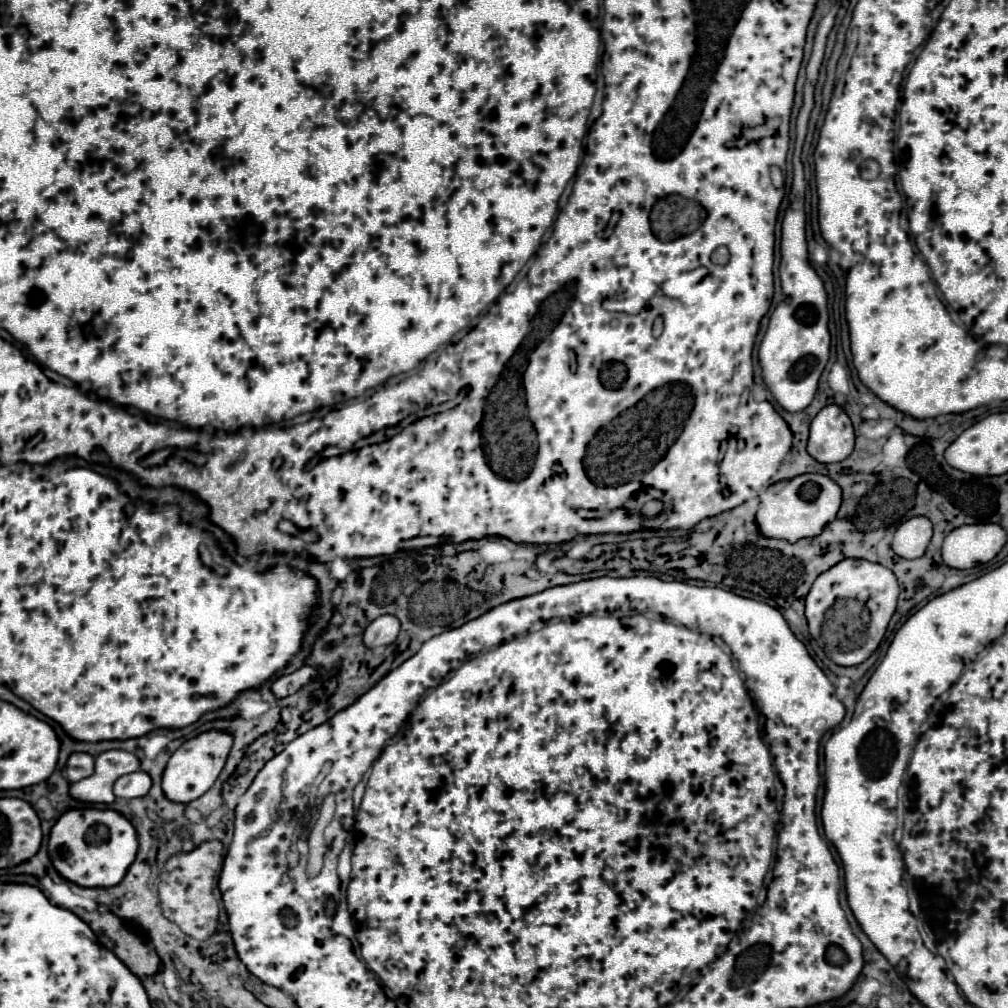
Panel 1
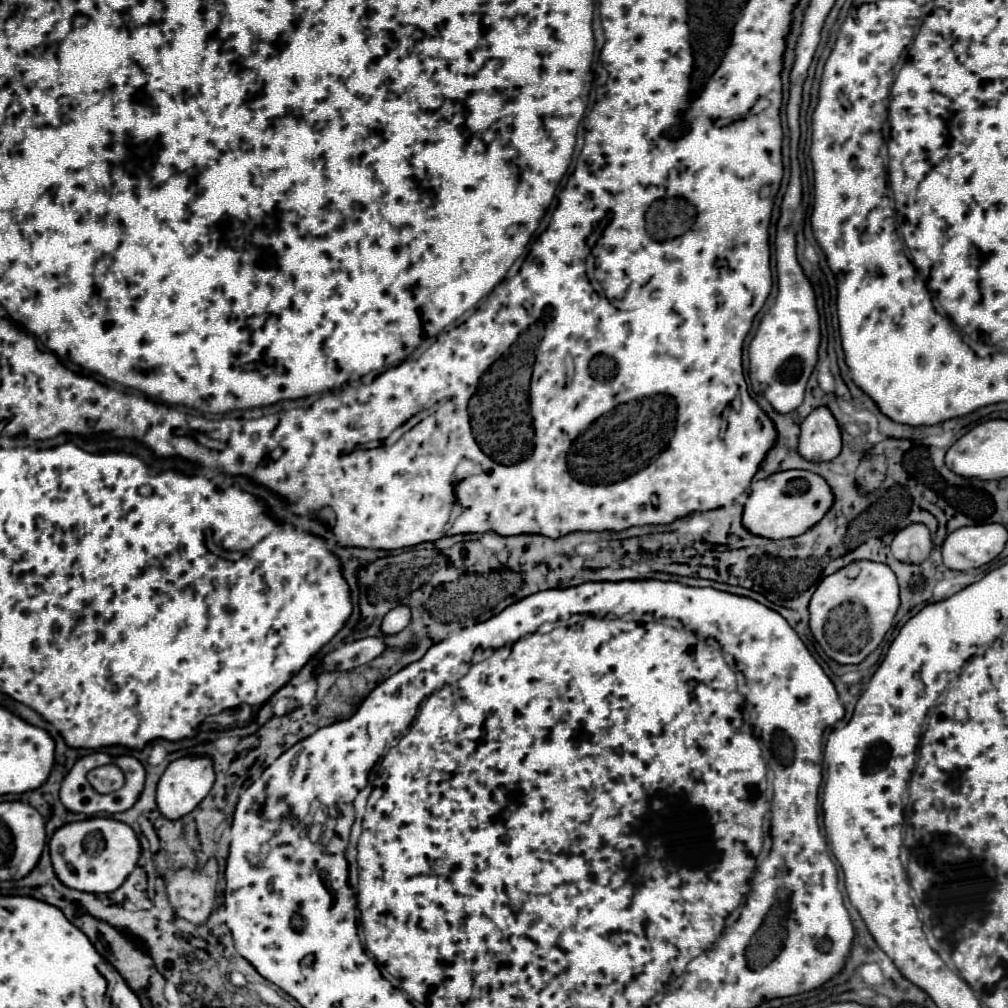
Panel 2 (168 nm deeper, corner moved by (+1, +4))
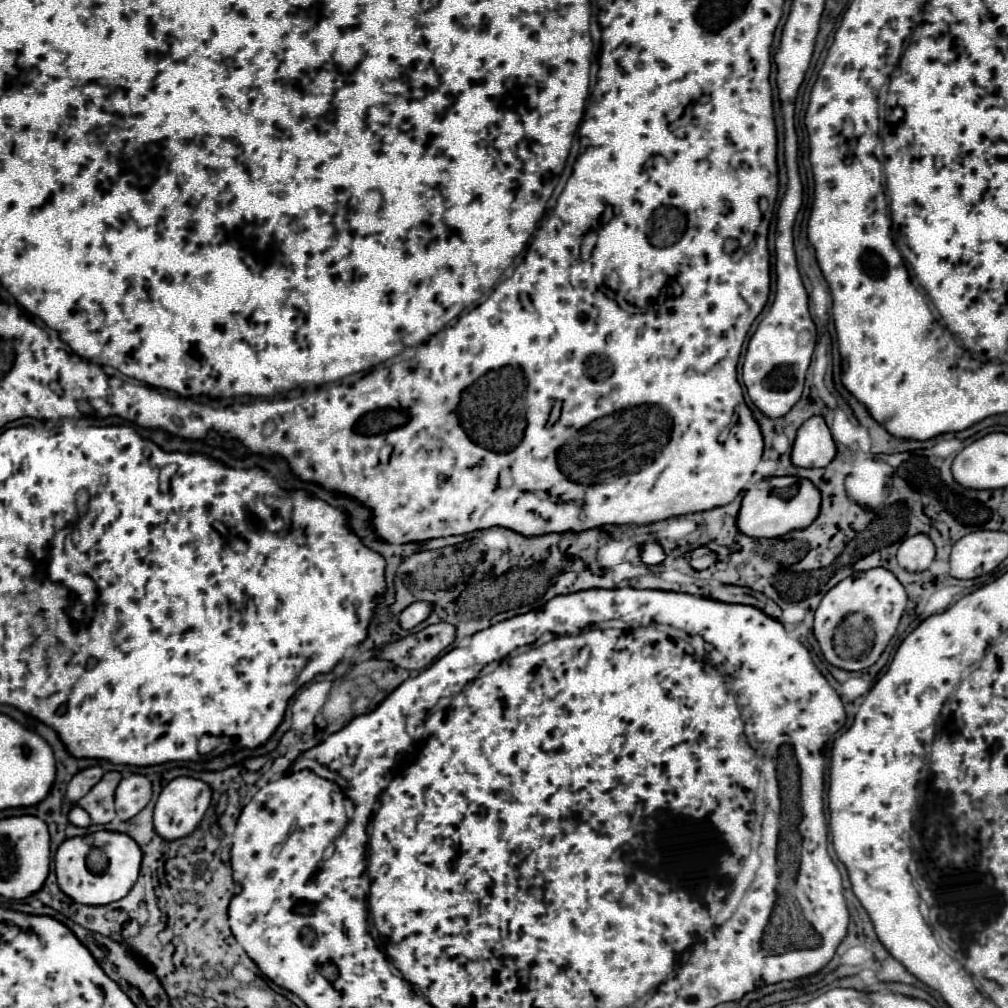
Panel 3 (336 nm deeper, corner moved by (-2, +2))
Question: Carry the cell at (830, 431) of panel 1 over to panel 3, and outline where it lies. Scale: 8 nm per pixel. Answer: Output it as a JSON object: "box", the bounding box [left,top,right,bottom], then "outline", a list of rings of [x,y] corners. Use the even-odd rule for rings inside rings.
{"box":[791,416,835,468],"outline":[[[813,416],[801,424],[791,450],[791,462],[801,468],[823,468],[835,456],[833,436],[821,416]]]}

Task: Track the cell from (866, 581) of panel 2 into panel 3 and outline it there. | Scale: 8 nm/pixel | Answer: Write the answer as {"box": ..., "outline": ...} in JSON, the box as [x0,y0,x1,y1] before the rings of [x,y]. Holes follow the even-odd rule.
{"box":[813,568,907,672],"outline":[[[871,568],[869,572],[857,572],[857,576],[849,576],[845,578],[841,584],[837,584],[835,588],[831,588],[825,598],[821,600],[817,612],[815,612],[815,626],[813,626],[813,632],[815,632],[815,638],[823,650],[823,656],[829,664],[837,666],[837,668],[843,668],[843,670],[849,670],[849,672],[857,672],[857,670],[865,670],[869,666],[873,666],[879,656],[883,654],[885,646],[889,644],[891,636],[897,632],[897,626],[899,626],[899,620],[903,616],[903,610],[905,610],[905,604],[907,604],[907,594],[905,594],[905,588],[901,586],[901,582],[887,570],[887,568]],[[851,612],[867,612],[867,616],[871,616],[873,620],[873,630],[875,630],[875,646],[873,650],[867,654],[865,660],[843,660],[835,654],[833,650],[833,632],[835,632],[835,626]]]}

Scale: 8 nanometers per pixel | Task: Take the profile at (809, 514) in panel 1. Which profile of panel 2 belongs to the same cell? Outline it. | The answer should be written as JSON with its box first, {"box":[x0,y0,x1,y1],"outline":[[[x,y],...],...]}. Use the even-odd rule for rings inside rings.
{"box":[742,470,832,538],"outline":[[[786,470],[758,480],[750,486],[750,496],[744,508],[742,524],[746,526],[746,530],[762,538],[794,538],[816,526],[826,516],[832,502],[832,488],[820,474],[808,470]]]}

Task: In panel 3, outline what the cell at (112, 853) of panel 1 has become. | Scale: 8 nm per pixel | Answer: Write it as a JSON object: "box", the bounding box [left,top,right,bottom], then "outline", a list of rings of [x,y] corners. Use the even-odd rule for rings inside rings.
{"box":[55,832,141,906],"outline":[[[95,832],[65,840],[55,854],[55,874],[59,888],[75,902],[87,906],[105,906],[129,894],[137,882],[141,866],[141,848],[133,838],[119,832]]]}

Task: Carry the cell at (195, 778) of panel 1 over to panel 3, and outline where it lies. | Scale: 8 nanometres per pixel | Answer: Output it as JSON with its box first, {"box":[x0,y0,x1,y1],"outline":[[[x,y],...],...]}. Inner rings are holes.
{"box":[153,776,211,842],"outline":[[[185,776],[171,780],[163,788],[163,792],[159,794],[159,800],[155,804],[155,816],[153,816],[155,832],[163,840],[169,840],[169,842],[193,834],[195,828],[199,826],[199,822],[203,820],[203,814],[209,808],[209,802],[211,802],[211,788],[207,784],[203,784],[201,780],[185,778]]]}

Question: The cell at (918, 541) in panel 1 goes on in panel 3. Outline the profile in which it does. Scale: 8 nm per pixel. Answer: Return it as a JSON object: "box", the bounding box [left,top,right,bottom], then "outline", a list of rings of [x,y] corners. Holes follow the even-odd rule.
{"box":[897,534,935,572],"outline":[[[917,534],[917,536],[903,540],[899,546],[899,552],[897,552],[899,566],[903,566],[909,572],[927,570],[931,566],[933,558],[935,558],[935,546],[929,540],[929,536],[925,536],[925,534]]]}

